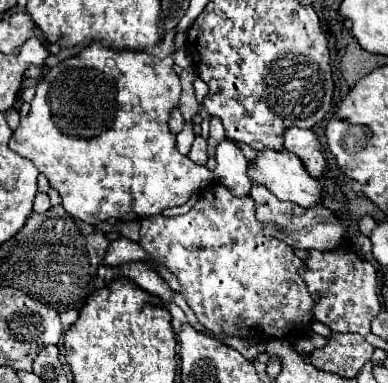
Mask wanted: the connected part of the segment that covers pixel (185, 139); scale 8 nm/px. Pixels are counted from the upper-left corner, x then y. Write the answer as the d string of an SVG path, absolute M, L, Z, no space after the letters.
M186 124L184 126L184 130L176 136L176 146L178 146L178 150L182 152L182 154L188 154L190 152L190 146L192 146L192 142L194 142L194 132L192 132L192 126L190 124Z

